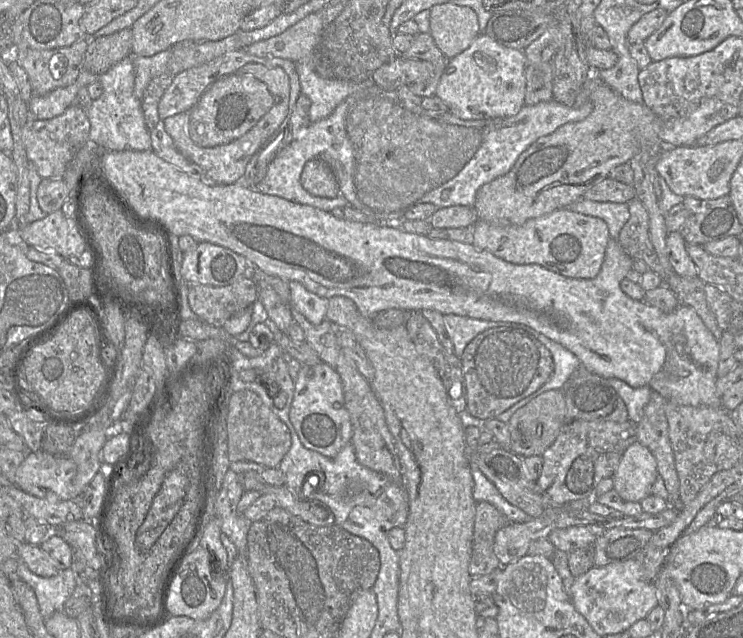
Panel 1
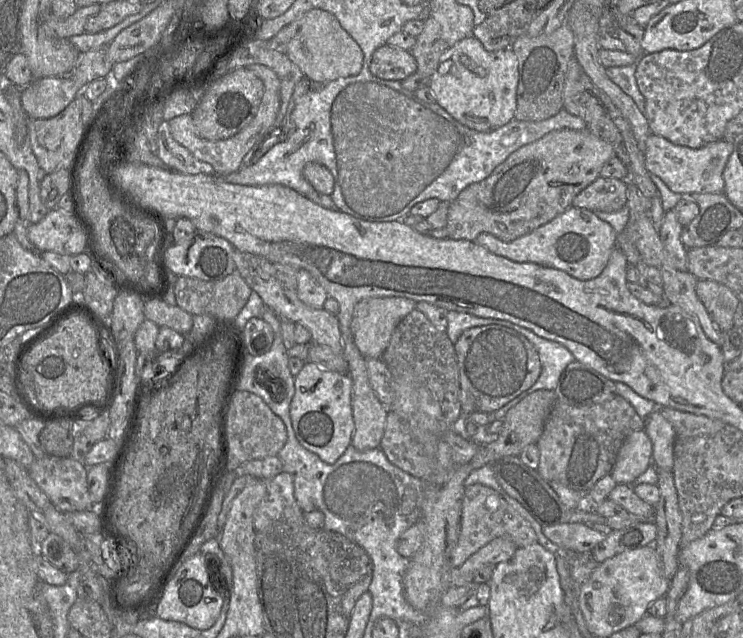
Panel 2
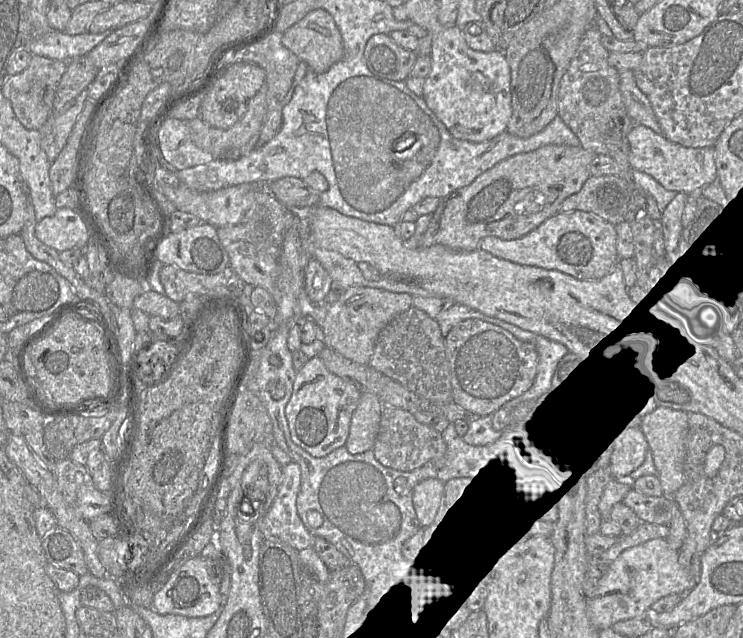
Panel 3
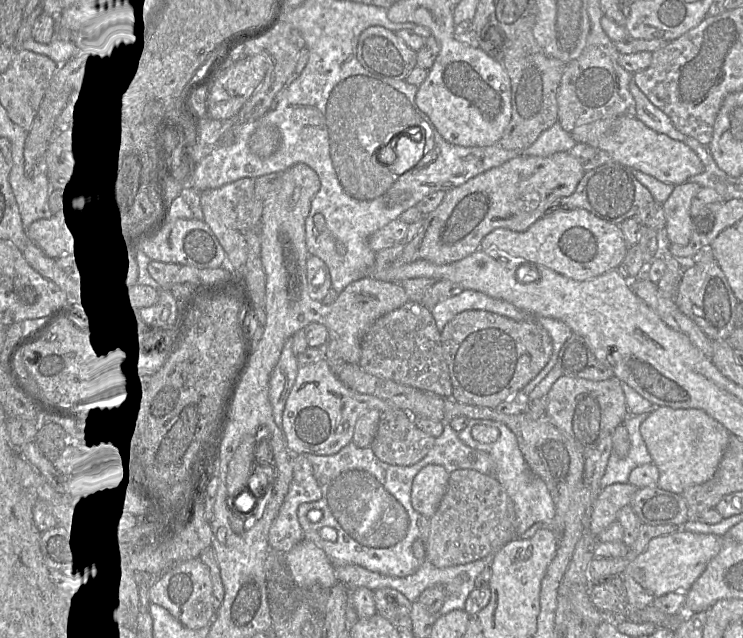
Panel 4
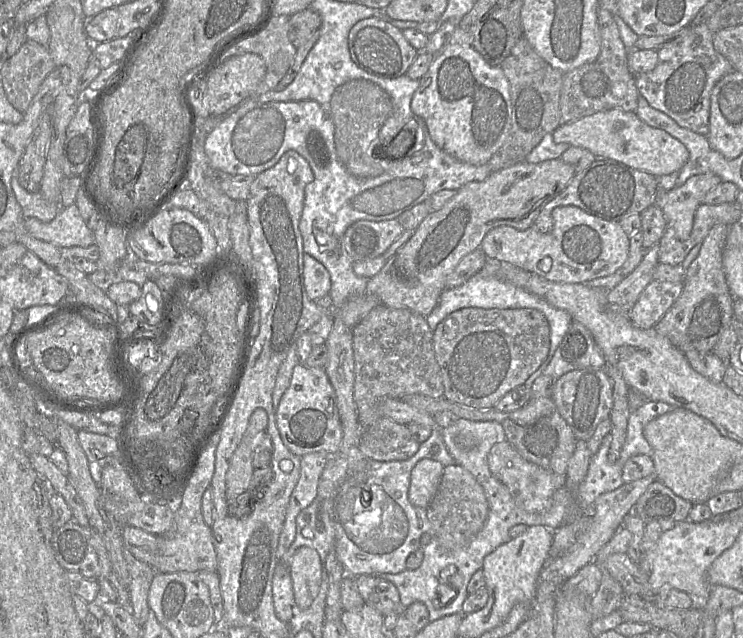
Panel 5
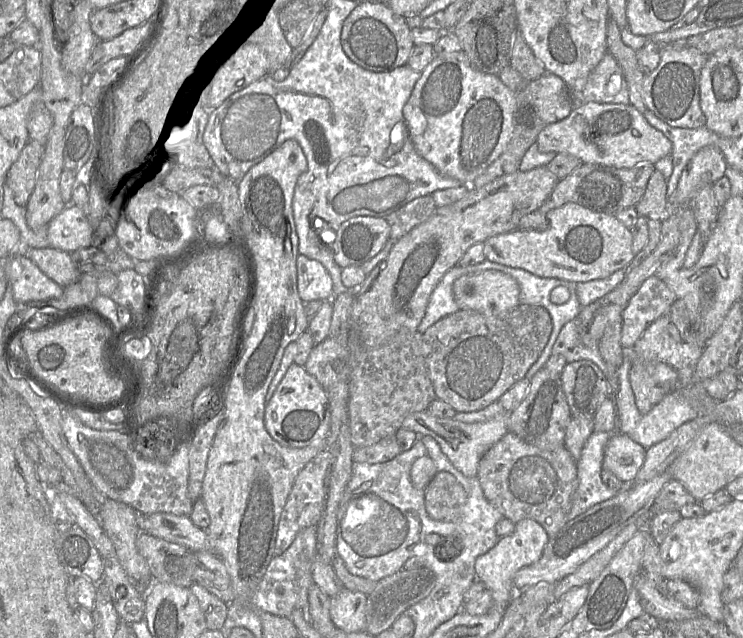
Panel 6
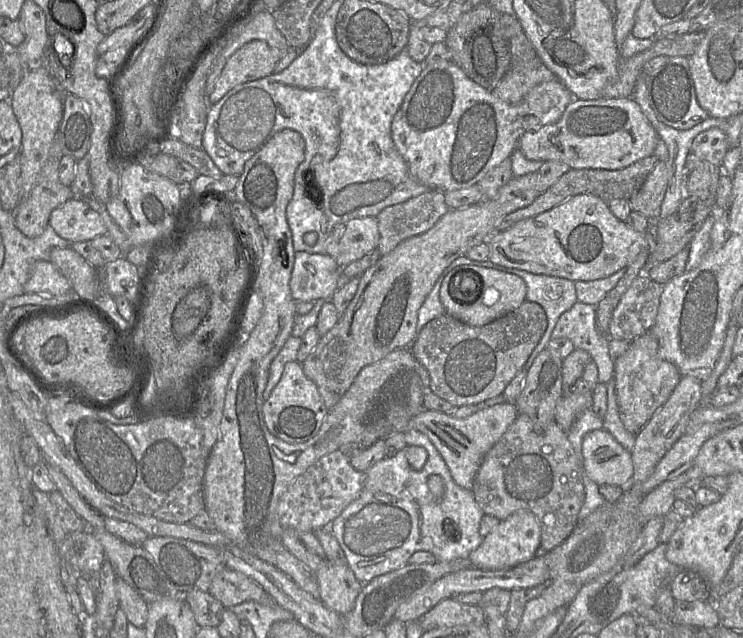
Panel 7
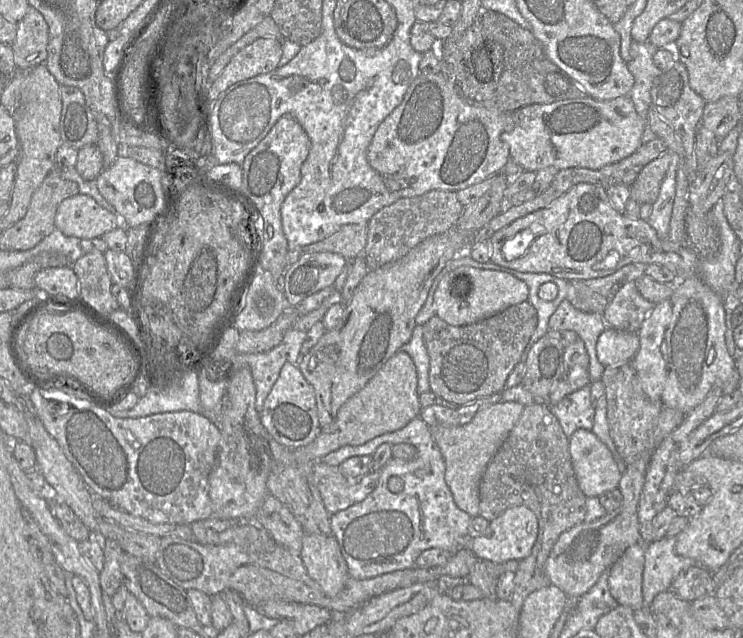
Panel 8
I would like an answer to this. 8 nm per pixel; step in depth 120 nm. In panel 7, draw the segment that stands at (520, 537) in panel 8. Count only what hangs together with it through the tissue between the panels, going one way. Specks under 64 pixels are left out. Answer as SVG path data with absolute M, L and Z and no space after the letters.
M518 510L500 523L486 536L481 545L469 555L474 567L497 571L510 569L533 559L540 551L541 526L536 516L527 510Z

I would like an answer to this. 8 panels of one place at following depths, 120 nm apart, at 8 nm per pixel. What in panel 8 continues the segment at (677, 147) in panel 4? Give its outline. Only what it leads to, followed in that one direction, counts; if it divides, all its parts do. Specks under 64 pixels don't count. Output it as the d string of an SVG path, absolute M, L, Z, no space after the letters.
M629 95L608 101L599 101L587 96L550 104L531 104L513 111L512 121L514 121L514 128L511 131L504 131L501 140L509 145L510 159L520 165L524 171L530 172L537 172L547 167L554 167L558 170L597 169L620 161L641 146L642 134L647 126L647 118L641 117L636 112Z

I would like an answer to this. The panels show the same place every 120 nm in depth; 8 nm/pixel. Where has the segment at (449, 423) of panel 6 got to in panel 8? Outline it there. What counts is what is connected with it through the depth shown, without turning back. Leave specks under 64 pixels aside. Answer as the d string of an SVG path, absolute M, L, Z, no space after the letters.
M499 402L482 406L473 419L462 426L437 425L430 428L432 438L445 460L445 481L455 504L471 517L479 516L479 484L482 475L519 420L524 405L519 402Z

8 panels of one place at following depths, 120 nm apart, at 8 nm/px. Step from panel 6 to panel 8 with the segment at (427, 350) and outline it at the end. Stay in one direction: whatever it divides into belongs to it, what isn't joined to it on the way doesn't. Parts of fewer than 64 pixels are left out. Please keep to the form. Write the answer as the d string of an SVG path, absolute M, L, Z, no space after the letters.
M528 301L463 326L453 326L433 316L423 325L423 339L430 359L430 390L457 405L502 393L508 376L521 361L537 322L537 311Z

